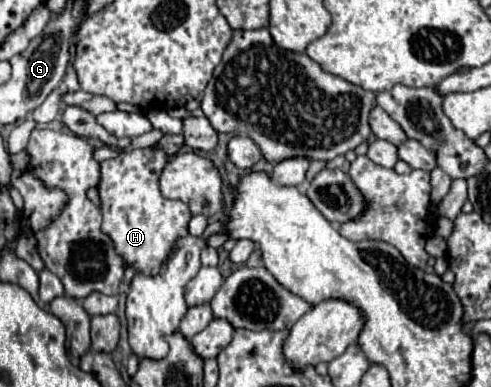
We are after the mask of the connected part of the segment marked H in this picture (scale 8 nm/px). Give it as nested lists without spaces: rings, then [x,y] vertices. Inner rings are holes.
[[[164,135],[154,147],[134,149],[100,163],[100,211],[102,231],[112,239],[114,251],[124,259],[124,267],[134,267],[144,275],[156,275],[180,237],[188,235],[190,209],[182,201],[162,197],[158,177],[168,161],[184,147],[182,135]]]

